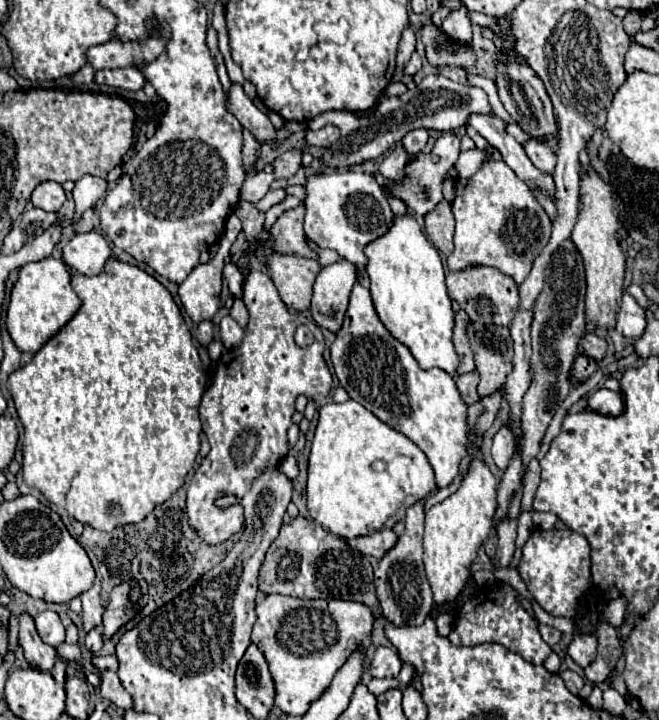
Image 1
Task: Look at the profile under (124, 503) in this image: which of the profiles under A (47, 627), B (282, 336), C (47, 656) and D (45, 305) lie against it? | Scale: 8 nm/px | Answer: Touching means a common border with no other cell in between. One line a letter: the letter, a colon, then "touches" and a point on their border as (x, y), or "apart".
A: apart
B: touches (199, 410)
C: apart
D: touches (71, 316)

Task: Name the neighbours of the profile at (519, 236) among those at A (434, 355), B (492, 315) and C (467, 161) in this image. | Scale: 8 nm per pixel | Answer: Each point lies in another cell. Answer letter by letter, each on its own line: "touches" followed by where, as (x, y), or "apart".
A: touches (444, 264)
B: touches (491, 267)
C: touches (479, 169)

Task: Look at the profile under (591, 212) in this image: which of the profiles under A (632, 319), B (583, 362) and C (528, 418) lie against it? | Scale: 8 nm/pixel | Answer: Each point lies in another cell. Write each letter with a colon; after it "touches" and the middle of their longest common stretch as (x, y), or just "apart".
A: touches (618, 310)
B: apart
C: touches (584, 276)

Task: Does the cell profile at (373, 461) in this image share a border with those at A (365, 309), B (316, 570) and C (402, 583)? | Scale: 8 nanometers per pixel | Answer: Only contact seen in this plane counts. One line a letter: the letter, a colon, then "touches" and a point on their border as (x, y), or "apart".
A: touches (401, 433)
B: touches (328, 530)
C: touches (409, 507)

